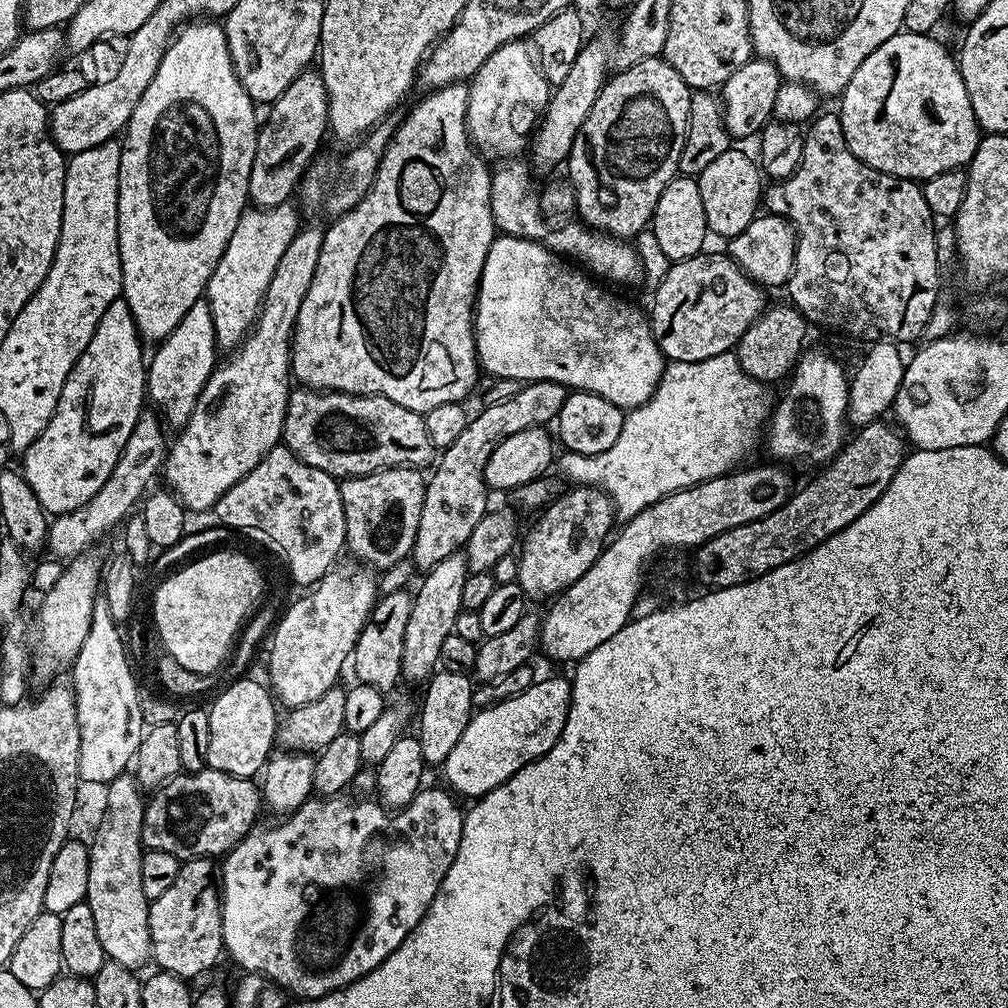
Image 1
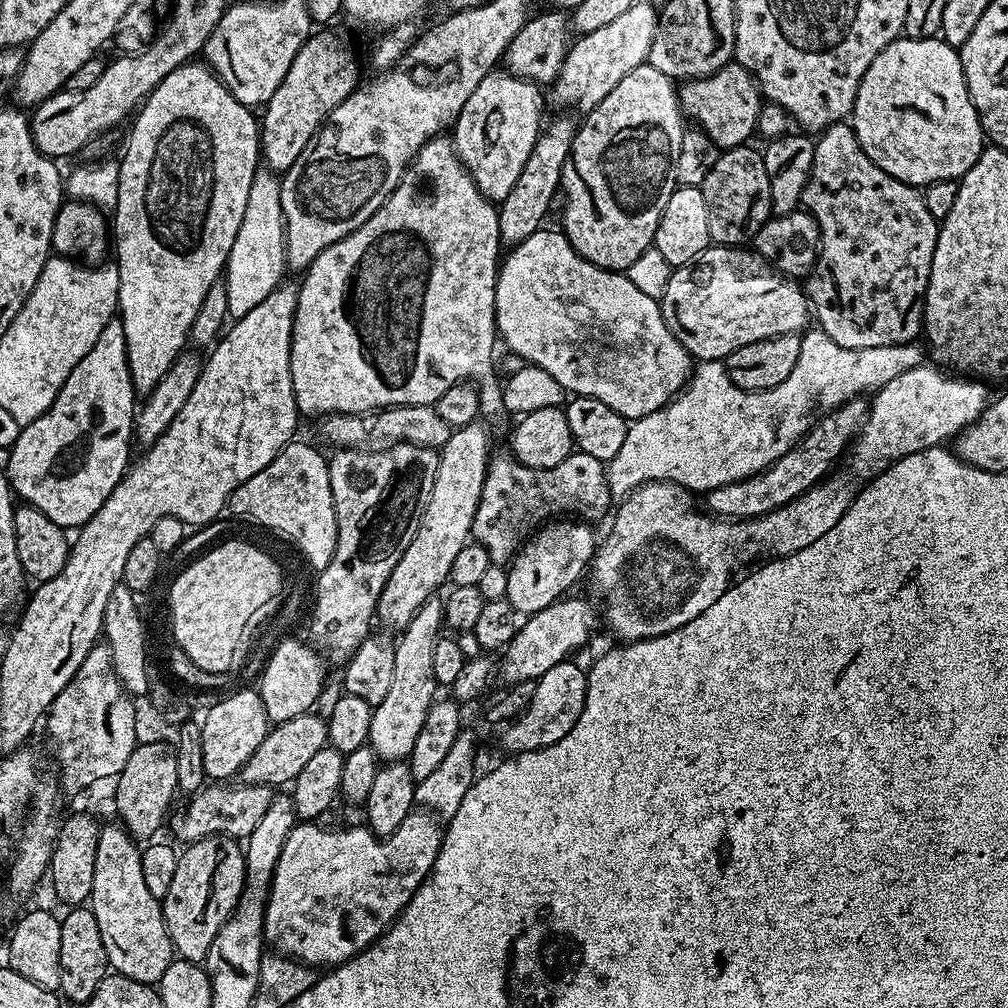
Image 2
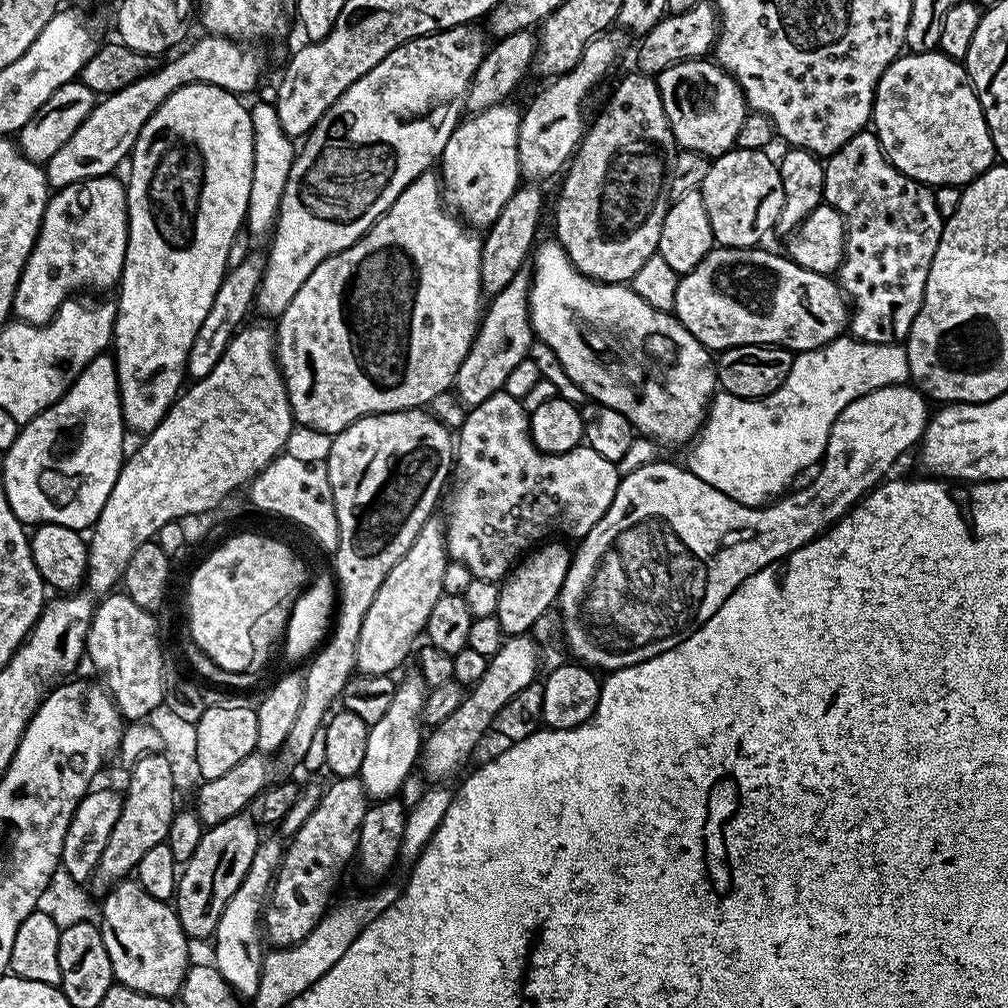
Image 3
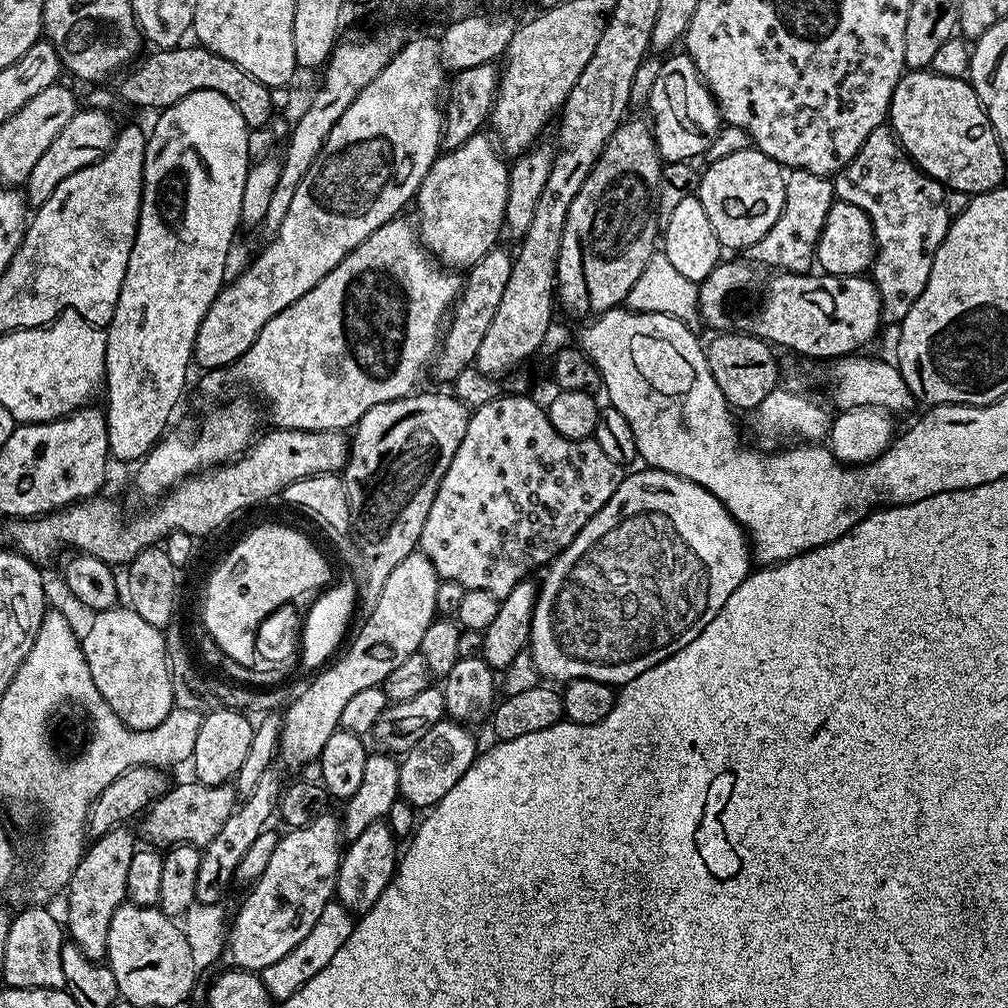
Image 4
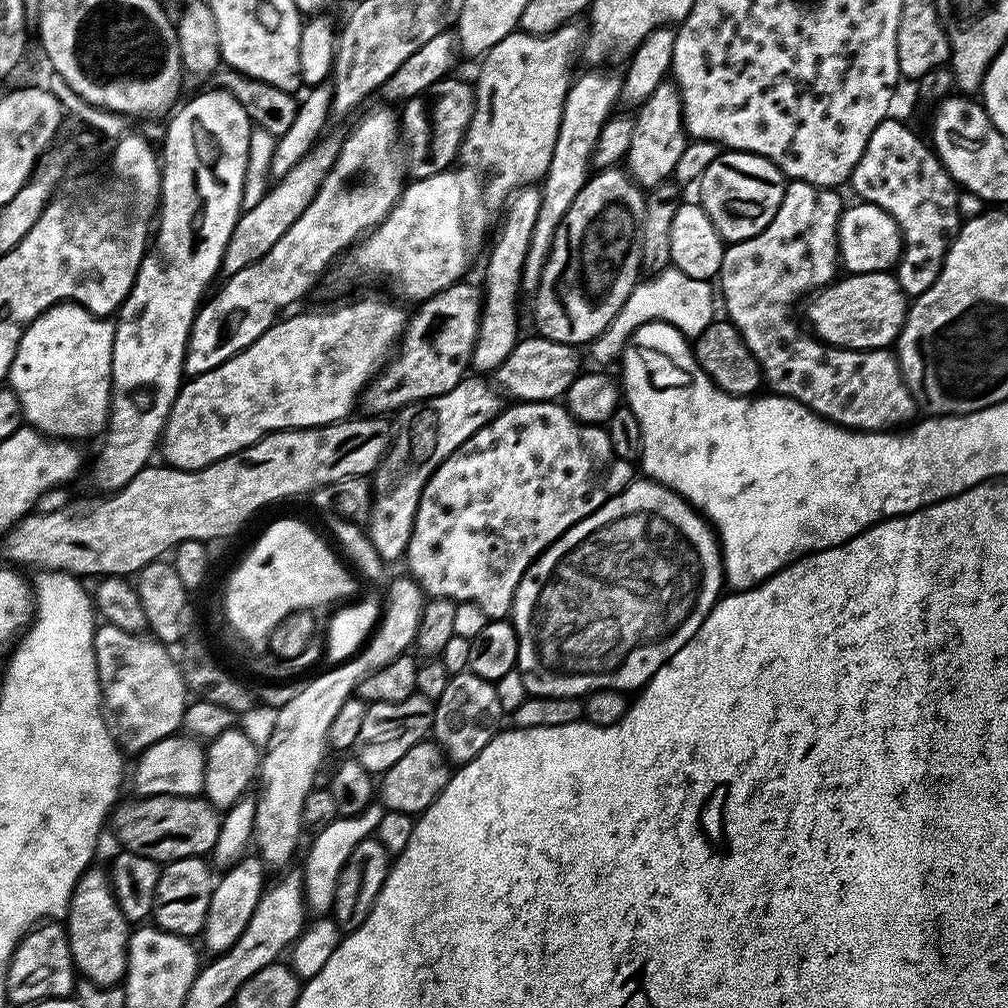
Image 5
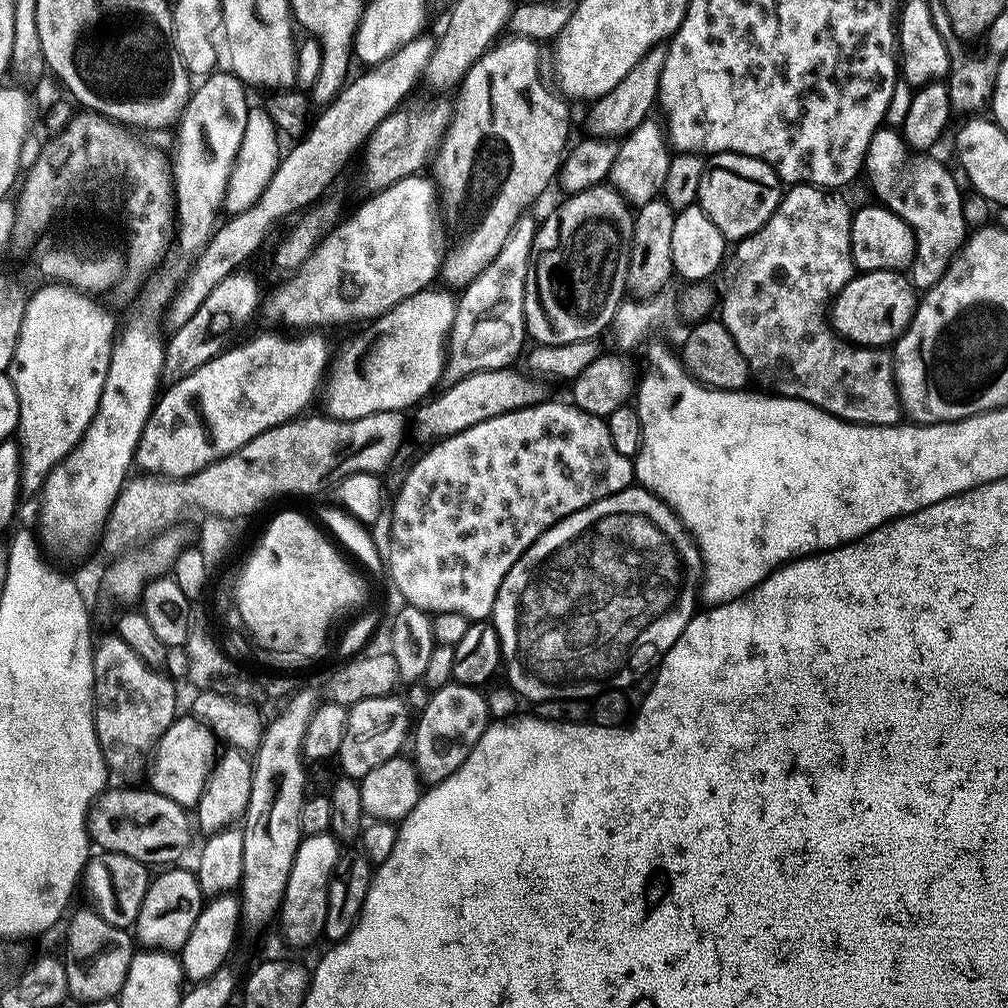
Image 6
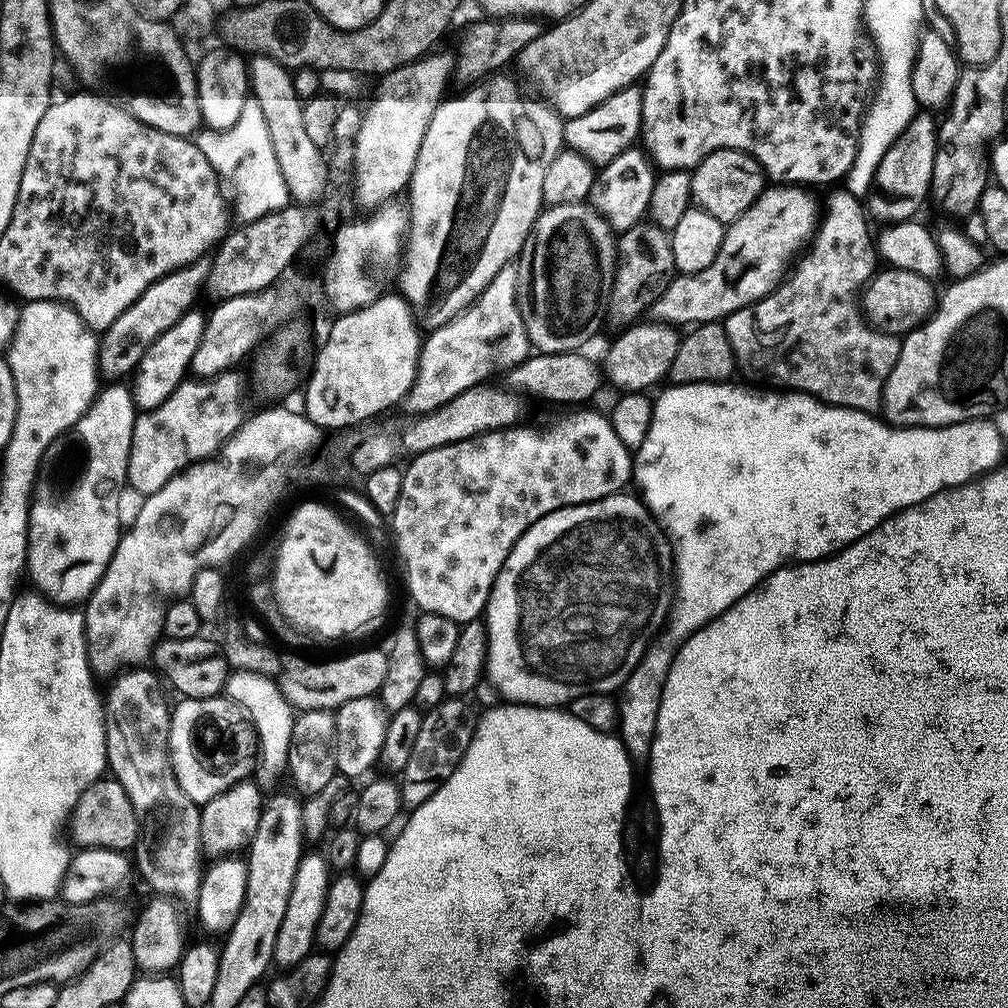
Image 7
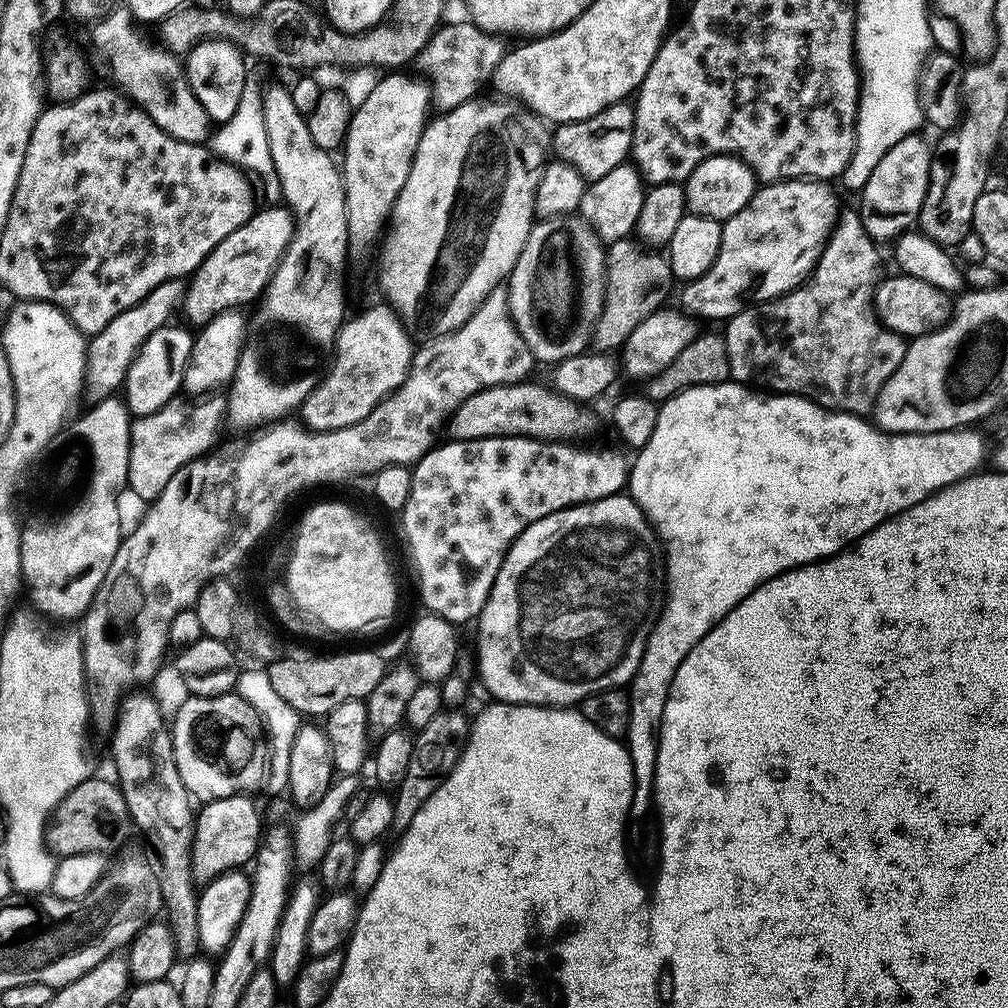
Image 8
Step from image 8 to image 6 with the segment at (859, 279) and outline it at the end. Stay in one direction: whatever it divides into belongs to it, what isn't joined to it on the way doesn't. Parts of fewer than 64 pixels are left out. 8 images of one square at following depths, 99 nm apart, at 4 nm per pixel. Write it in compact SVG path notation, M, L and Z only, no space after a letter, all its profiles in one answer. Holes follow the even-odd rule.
M803 183L791 185L781 195L780 204L776 207L776 212L769 218L767 224L760 229L758 239L763 244L761 253L756 261L752 261L743 269L740 281L728 292L728 297L724 300L724 309L718 312L719 319L723 320L726 330L738 342L738 350L742 350L742 358L746 358L749 373L763 386L769 393L789 396L795 400L805 400L822 410L826 410L831 416L836 416L839 420L851 420L854 424L879 424L881 426L891 426L901 423L902 409L900 407L900 396L896 393L896 369L894 367L894 356L891 351L883 347L870 348L863 344L854 344L851 340L840 335L836 331L830 319L830 305L841 290L852 281L854 275L854 263L852 259L852 213L853 205L848 205L840 197L841 193L836 190L819 188L817 184Z

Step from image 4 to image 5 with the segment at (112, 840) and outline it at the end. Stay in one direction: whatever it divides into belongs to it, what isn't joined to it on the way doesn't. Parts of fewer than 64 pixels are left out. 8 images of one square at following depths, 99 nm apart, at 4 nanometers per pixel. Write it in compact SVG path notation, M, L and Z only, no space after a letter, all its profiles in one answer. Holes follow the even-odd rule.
M92 866L80 875L70 898L66 931L72 963L87 983L110 988L123 981L124 973L128 971L130 922L116 907L107 871L100 869L99 872L96 866Z

